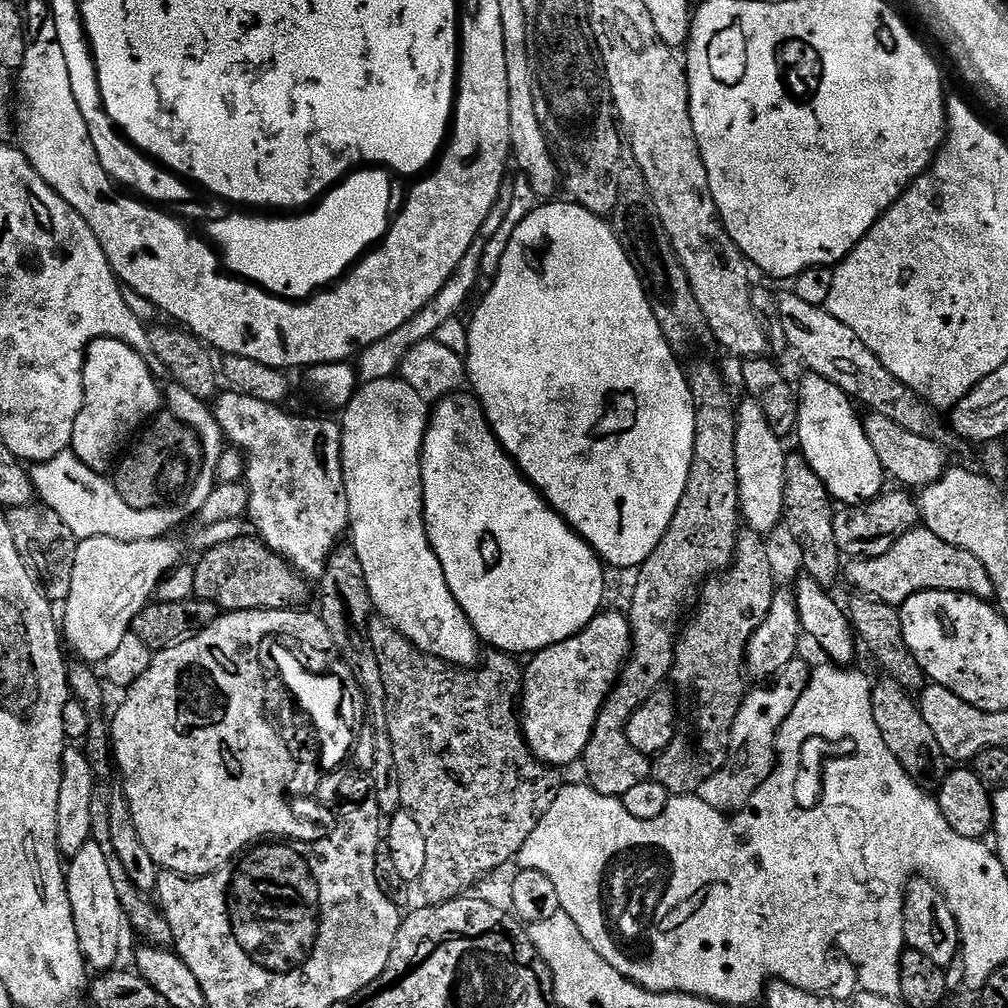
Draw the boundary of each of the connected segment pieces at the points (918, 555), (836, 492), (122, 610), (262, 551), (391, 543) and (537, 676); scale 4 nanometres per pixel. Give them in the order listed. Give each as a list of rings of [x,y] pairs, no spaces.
[[[917,526],[898,539],[880,557],[853,559],[848,565],[846,580],[848,576],[849,582],[856,587],[855,591],[883,604],[899,606],[919,592],[958,592],[979,600],[993,599],[990,574],[986,574],[982,562],[978,562],[974,554],[966,554],[966,550],[950,546],[950,542],[942,542],[938,534],[923,526]]]
[[[811,374],[805,377],[805,380],[798,384],[798,437],[800,436],[801,455],[804,455],[811,469],[822,479],[837,503],[858,506],[870,502],[883,493],[886,473],[874,446],[866,438],[863,419],[859,415],[856,417],[857,405],[839,386],[830,383],[826,378]]]
[[[86,538],[76,545],[74,554],[74,574],[70,578],[70,594],[63,601],[64,616],[62,612],[62,636],[67,647],[77,652],[83,663],[93,666],[103,665],[122,638],[130,635],[130,629],[136,615],[153,599],[154,593],[161,580],[160,572],[172,564],[172,561],[181,563],[180,548],[172,540],[161,538],[158,540],[119,540],[118,538]]]
[[[245,534],[239,540],[216,545],[199,557],[200,561],[194,564],[194,590],[192,596],[198,600],[210,602],[221,613],[226,612],[249,612],[265,608],[266,610],[300,610],[308,600],[309,581],[301,576],[291,564],[272,552],[264,545],[264,541],[252,534]]]
[[[393,378],[391,380],[370,380],[361,383],[356,389],[354,398],[342,409],[342,443],[340,457],[344,463],[344,485],[346,486],[346,498],[348,499],[348,527],[350,529],[350,544],[356,549],[358,562],[362,562],[362,570],[366,574],[366,586],[370,590],[373,609],[389,624],[393,624],[400,633],[418,650],[430,654],[439,660],[445,660],[453,668],[471,670],[481,663],[482,641],[477,636],[474,626],[466,618],[462,606],[454,598],[450,586],[446,582],[446,574],[434,554],[434,550],[428,541],[426,534],[426,522],[424,521],[424,491],[422,490],[422,458],[424,457],[424,436],[428,433],[428,421],[430,419],[430,404],[418,391],[414,390],[405,380]]]
[[[601,611],[600,615],[589,622],[584,631],[570,637],[566,642],[558,642],[554,646],[544,648],[531,657],[532,660],[523,669],[522,685],[522,727],[524,740],[532,755],[546,766],[564,770],[567,764],[572,764],[583,757],[586,746],[598,716],[608,695],[616,687],[620,672],[629,656],[632,655],[632,625],[625,613]]]

